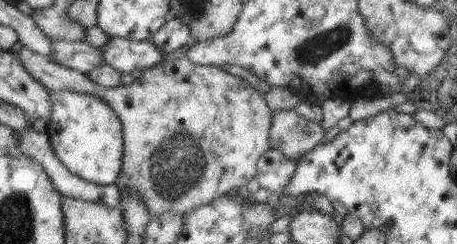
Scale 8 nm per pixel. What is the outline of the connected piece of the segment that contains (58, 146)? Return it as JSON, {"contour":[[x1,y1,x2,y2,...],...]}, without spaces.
{"contour":[[51,91,51,120,47,123,55,156,79,178,97,185,111,185,122,171,124,138,115,112,97,95,81,91]]}

